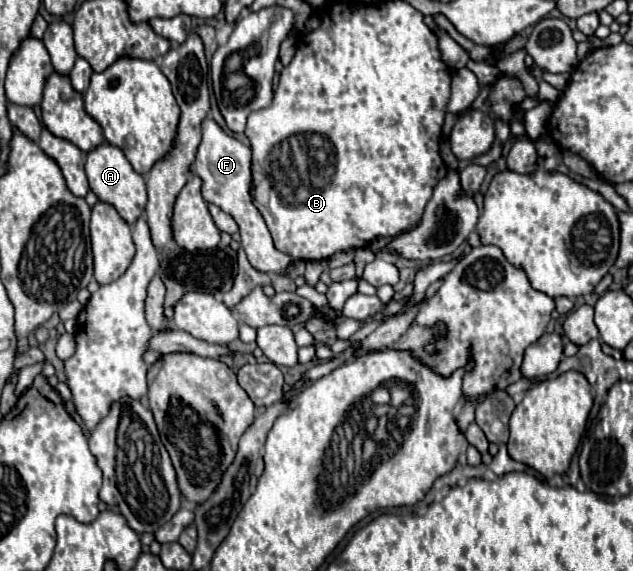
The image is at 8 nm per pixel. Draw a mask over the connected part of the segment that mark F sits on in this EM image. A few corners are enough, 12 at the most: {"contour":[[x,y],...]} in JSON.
{"contour":[[212,118],[192,172],[206,202],[228,212],[250,264],[288,276],[252,202],[250,148]]}

